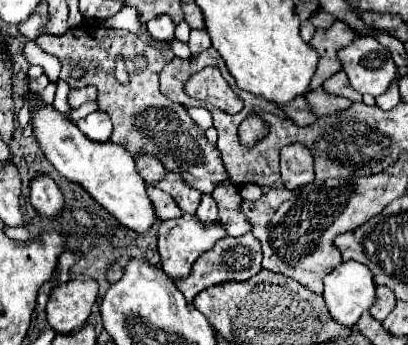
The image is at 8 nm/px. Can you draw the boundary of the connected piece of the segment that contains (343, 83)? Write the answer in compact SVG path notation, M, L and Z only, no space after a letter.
M343 71L335 73L333 77L329 77L325 83L323 83L323 89L331 95L339 95L339 97L347 97L349 101L357 103L361 101L361 95L355 93L355 89L351 89L349 81L347 81L347 75L343 75Z

